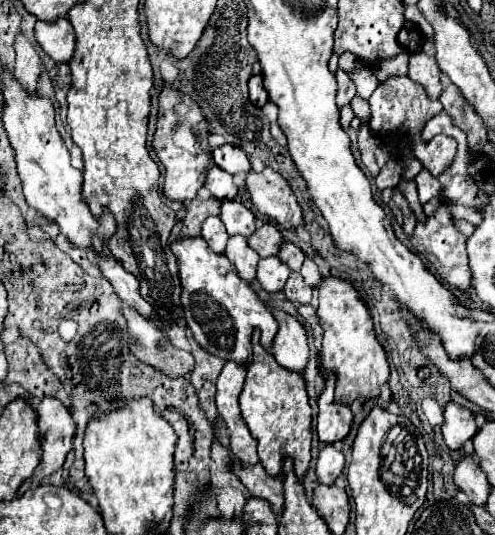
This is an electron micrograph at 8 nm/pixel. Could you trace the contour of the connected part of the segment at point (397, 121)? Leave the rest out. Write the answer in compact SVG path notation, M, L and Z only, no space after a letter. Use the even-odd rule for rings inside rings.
M408 76L402 78L388 78L386 82L382 82L374 94L370 96L370 130L384 140L400 140L400 142L392 142L398 148L392 148L392 152L396 156L400 156L406 148L410 148L410 152L414 154L414 158L418 158L422 162L422 166L426 170L430 170L432 176L440 176L450 162L454 160L454 150L442 150L442 148L428 148L422 138L420 132L426 126L426 122L438 114L442 110L442 102L440 100L432 100L428 98L424 86L412 82ZM426 148L426 150L424 150Z

